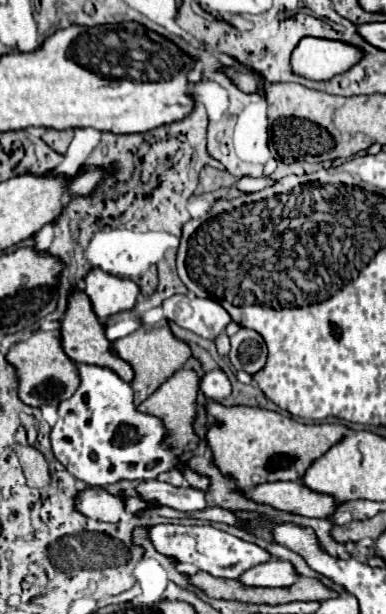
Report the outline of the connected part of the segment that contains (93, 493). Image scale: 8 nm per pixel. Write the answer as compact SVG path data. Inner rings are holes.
M85 488L75 496L75 510L91 520L117 522L125 512L123 500L117 494L109 494L103 488Z

